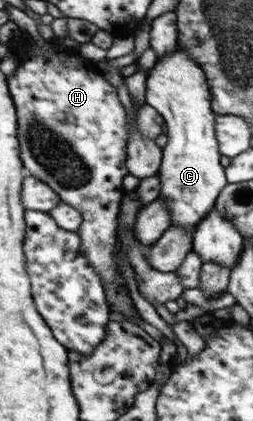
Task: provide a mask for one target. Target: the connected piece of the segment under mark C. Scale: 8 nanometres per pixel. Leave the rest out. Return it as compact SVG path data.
M176 45L174 52L160 58L148 73L146 80L146 104L156 109L165 119L168 141L163 147L162 166L159 170L160 193L171 219L171 225L179 225L192 236L195 227L204 219L215 203L221 189L228 185L225 168L215 136L215 117L212 111L212 94L204 70L188 56L188 52Z

